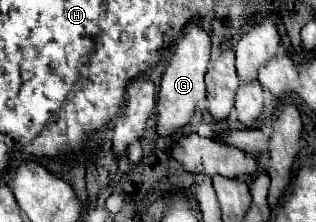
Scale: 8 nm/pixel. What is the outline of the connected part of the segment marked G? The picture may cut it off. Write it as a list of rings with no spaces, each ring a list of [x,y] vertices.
[[[190,21],[184,29],[184,35],[178,37],[174,43],[168,67],[162,75],[160,91],[158,91],[158,135],[170,135],[174,129],[186,125],[196,109],[196,103],[206,97],[204,75],[210,59],[210,37],[208,33],[196,23]]]

